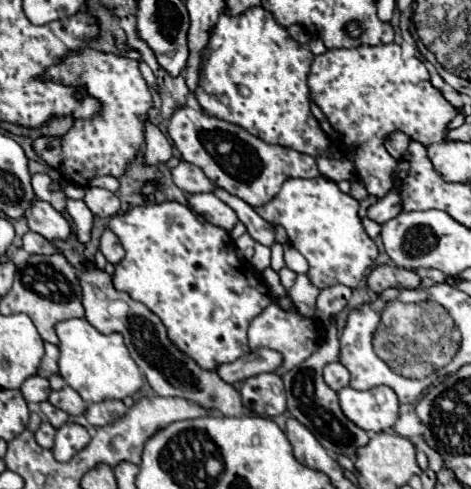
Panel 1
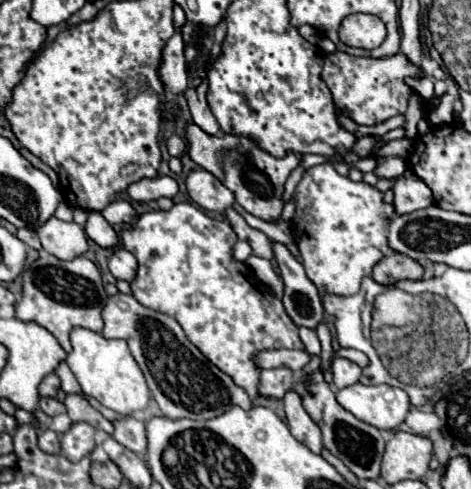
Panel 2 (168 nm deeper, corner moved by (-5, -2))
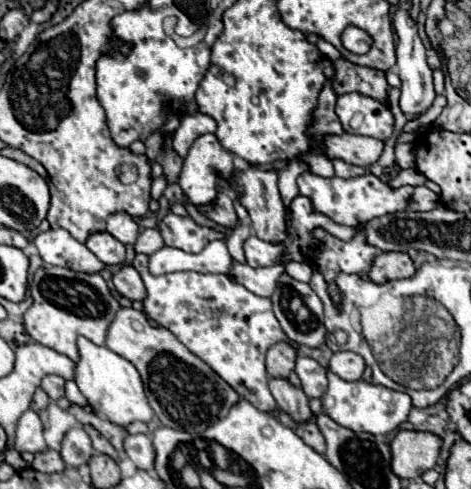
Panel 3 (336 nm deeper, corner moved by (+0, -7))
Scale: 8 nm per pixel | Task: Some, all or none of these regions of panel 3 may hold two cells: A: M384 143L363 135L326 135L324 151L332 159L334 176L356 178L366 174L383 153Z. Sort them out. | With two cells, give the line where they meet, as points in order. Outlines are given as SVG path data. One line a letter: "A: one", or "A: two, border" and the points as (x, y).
A: two, border (332, 159), (340, 158), (367, 169)

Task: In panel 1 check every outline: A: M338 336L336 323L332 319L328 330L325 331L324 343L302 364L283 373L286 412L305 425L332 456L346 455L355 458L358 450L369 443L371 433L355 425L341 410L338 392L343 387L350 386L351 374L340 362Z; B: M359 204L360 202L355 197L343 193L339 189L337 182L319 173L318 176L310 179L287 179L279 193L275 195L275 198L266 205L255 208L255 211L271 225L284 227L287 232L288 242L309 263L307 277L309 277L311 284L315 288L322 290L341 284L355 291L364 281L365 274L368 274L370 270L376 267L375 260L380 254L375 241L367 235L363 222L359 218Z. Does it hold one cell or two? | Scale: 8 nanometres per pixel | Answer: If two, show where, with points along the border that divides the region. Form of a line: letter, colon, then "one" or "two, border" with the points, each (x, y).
A: two, border (339, 362), (329, 362), (321, 372), (322, 379), (337, 392)
B: one

